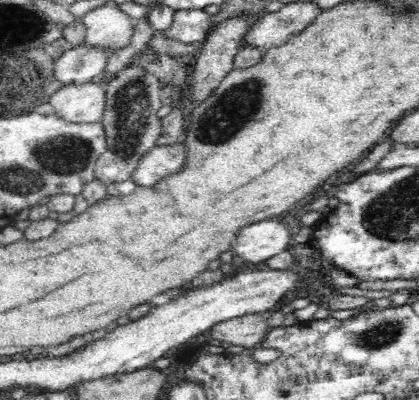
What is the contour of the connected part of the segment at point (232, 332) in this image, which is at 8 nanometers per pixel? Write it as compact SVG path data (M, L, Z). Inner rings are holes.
M251 314L217 324L210 329L213 339L244 348L257 347L268 334L266 314Z

